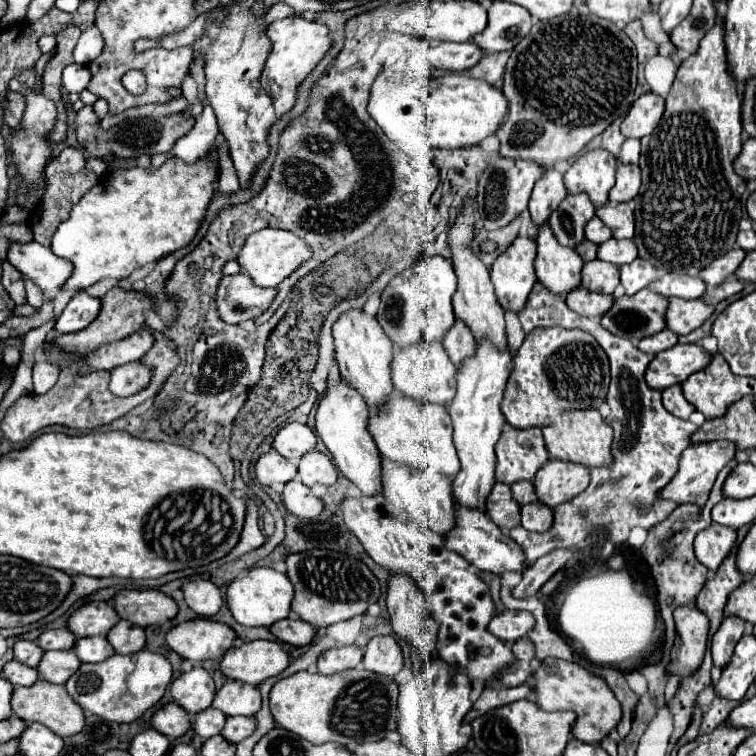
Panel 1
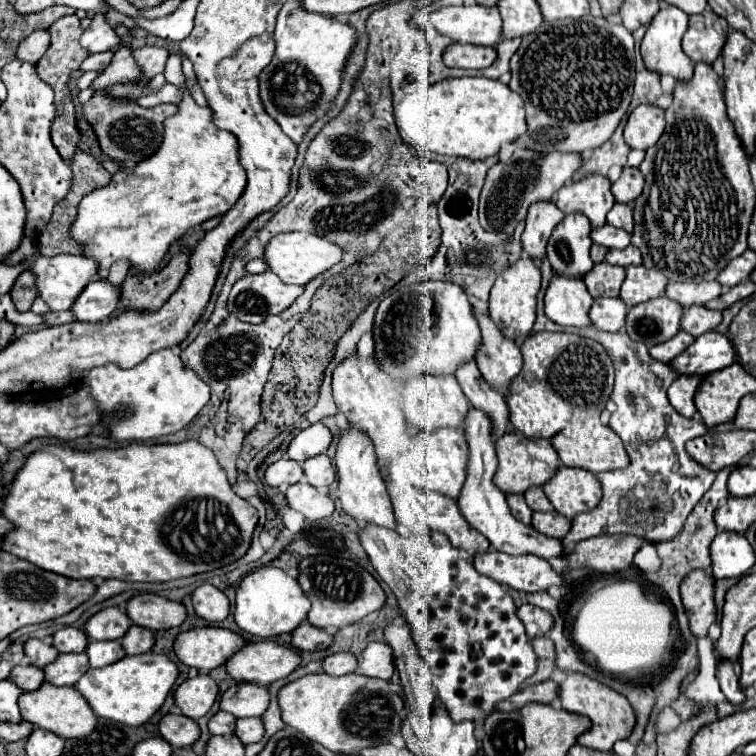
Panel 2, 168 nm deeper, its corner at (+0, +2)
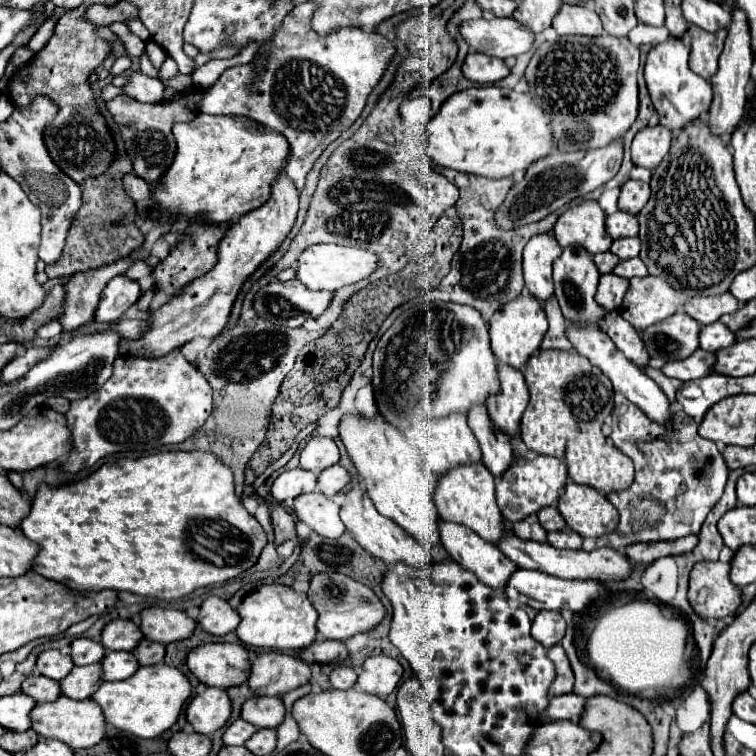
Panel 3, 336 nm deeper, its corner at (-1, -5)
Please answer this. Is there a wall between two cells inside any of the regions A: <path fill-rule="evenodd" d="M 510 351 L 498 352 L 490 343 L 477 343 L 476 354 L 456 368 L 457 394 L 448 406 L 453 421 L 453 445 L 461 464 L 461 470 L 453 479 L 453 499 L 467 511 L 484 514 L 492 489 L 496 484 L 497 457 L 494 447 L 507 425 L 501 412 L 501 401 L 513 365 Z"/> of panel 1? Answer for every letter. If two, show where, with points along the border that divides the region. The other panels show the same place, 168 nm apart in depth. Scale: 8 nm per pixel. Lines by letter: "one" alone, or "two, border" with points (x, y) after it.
A: one

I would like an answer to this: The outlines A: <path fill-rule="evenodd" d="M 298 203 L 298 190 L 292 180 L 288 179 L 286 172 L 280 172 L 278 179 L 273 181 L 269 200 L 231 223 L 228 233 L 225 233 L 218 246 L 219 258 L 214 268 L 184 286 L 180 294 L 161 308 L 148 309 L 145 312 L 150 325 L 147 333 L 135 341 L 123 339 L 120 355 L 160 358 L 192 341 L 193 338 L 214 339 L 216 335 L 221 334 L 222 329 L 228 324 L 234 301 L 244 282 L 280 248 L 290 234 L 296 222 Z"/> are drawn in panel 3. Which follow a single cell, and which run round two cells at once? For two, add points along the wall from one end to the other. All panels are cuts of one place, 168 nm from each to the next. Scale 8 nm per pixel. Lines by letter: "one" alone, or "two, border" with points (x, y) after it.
A: one

